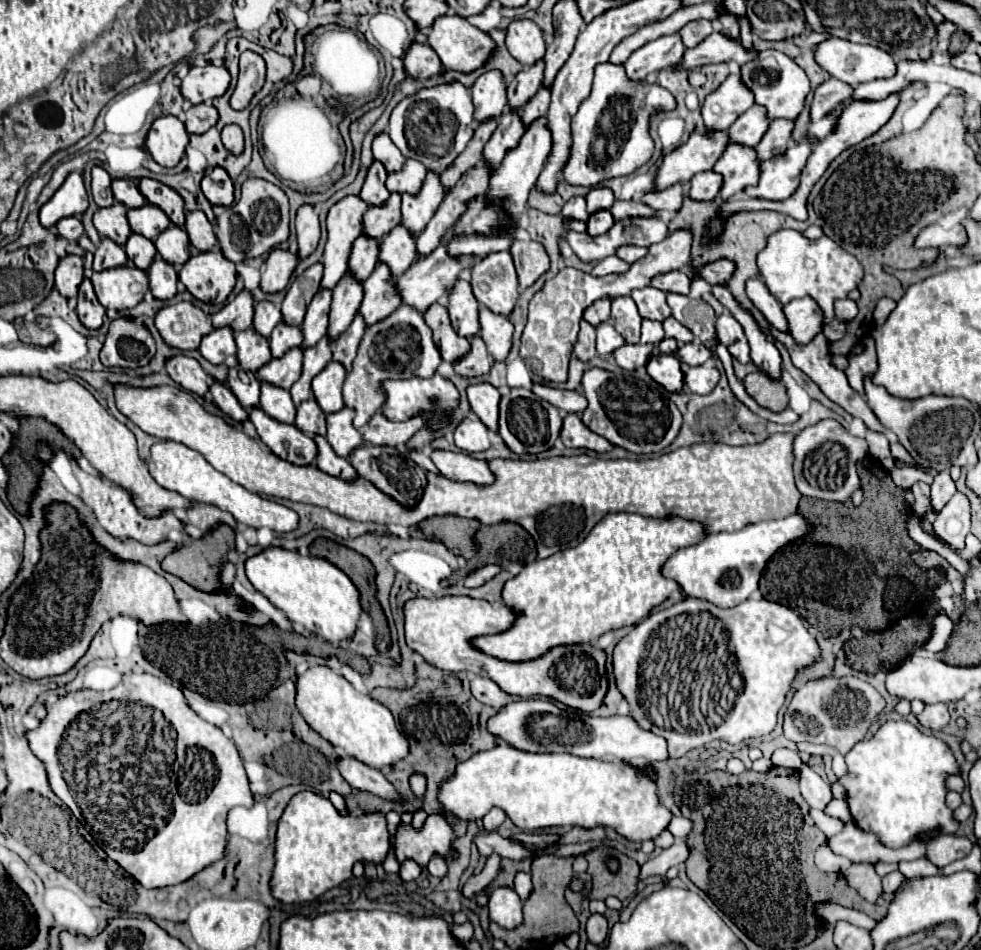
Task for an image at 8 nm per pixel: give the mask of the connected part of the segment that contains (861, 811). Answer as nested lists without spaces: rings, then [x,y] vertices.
[[[888,719],[870,739],[854,745],[844,759],[848,771],[838,777],[838,783],[844,787],[854,823],[876,835],[882,845],[898,849],[922,839],[932,829],[938,829],[940,835],[956,833],[960,823],[946,805],[946,779],[962,771],[946,741],[922,733],[906,719]]]

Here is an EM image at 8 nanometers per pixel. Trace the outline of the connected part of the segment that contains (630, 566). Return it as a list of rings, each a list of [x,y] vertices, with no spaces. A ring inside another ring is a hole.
[[[610,513],[588,533],[588,537],[576,547],[558,551],[548,559],[538,559],[526,565],[520,575],[506,581],[502,597],[508,607],[522,611],[512,629],[500,635],[488,635],[474,639],[474,645],[484,653],[504,659],[504,661],[530,661],[546,653],[554,645],[576,645],[592,643],[600,635],[612,629],[636,625],[644,619],[654,607],[664,603],[668,595],[680,585],[674,579],[662,575],[662,565],[678,549],[698,545],[706,537],[706,527],[700,521],[690,521],[682,517],[652,519],[636,513]]]

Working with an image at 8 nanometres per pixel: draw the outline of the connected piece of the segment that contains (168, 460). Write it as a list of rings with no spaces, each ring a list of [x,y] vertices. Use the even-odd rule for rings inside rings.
[[[158,441],[152,445],[150,449],[150,459],[148,459],[148,467],[150,467],[150,475],[156,475],[156,483],[168,491],[180,493],[182,497],[190,499],[190,501],[200,501],[200,503],[208,503],[214,505],[222,511],[232,513],[232,517],[238,523],[244,523],[248,527],[260,529],[260,527],[268,527],[276,533],[288,533],[294,531],[298,527],[298,513],[276,503],[270,499],[262,499],[260,495],[244,489],[242,485],[230,481],[224,473],[216,471],[198,451],[176,443],[176,441]]]

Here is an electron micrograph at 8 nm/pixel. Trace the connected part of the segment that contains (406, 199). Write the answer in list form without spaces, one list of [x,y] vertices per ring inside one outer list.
[[[428,173],[418,195],[402,195],[402,225],[418,237],[418,233],[426,229],[430,217],[434,217],[434,209],[438,209],[442,197],[444,189],[440,185],[440,175]]]

